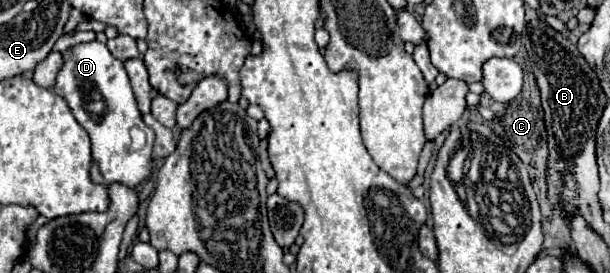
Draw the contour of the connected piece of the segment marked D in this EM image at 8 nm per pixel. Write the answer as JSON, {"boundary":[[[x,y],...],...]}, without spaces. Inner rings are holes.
{"boundary":[[[90,41],[82,43],[68,53],[64,53],[66,63],[62,71],[58,73],[56,85],[52,91],[60,95],[68,107],[72,109],[76,121],[86,129],[90,135],[92,143],[92,169],[90,169],[90,179],[98,185],[112,185],[112,183],[124,183],[126,187],[138,187],[144,179],[150,177],[152,169],[152,143],[154,143],[154,133],[150,127],[144,125],[142,115],[136,107],[136,99],[124,69],[124,63],[114,59],[104,43]],[[88,91],[98,91],[104,99],[104,111],[102,113],[92,113],[88,111],[88,101],[86,93]],[[140,127],[146,133],[146,145],[140,151],[130,151],[130,129]]]}

